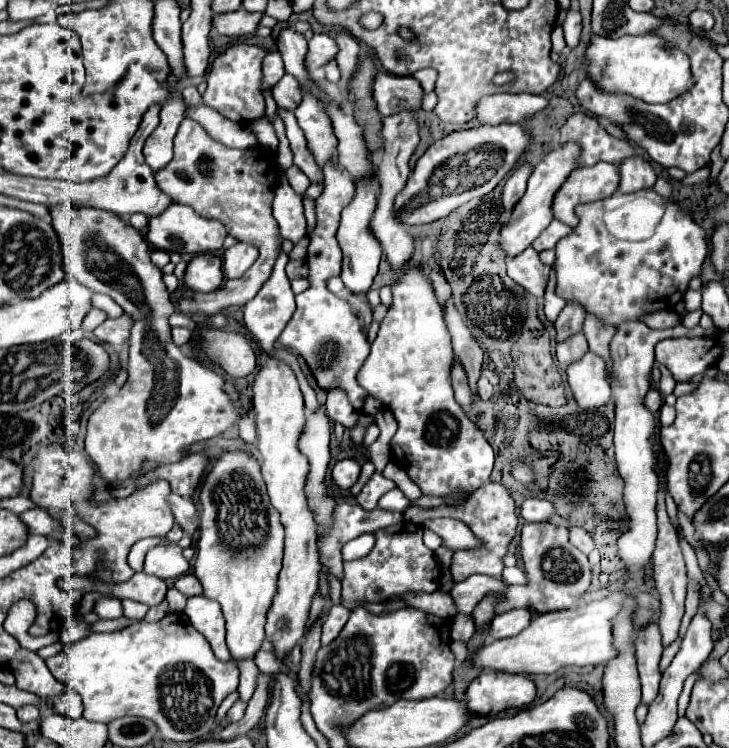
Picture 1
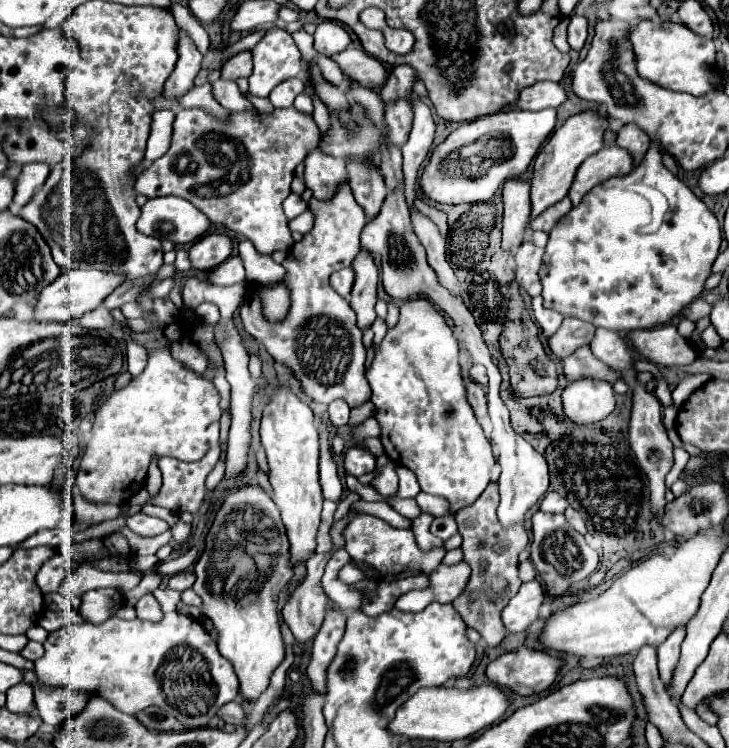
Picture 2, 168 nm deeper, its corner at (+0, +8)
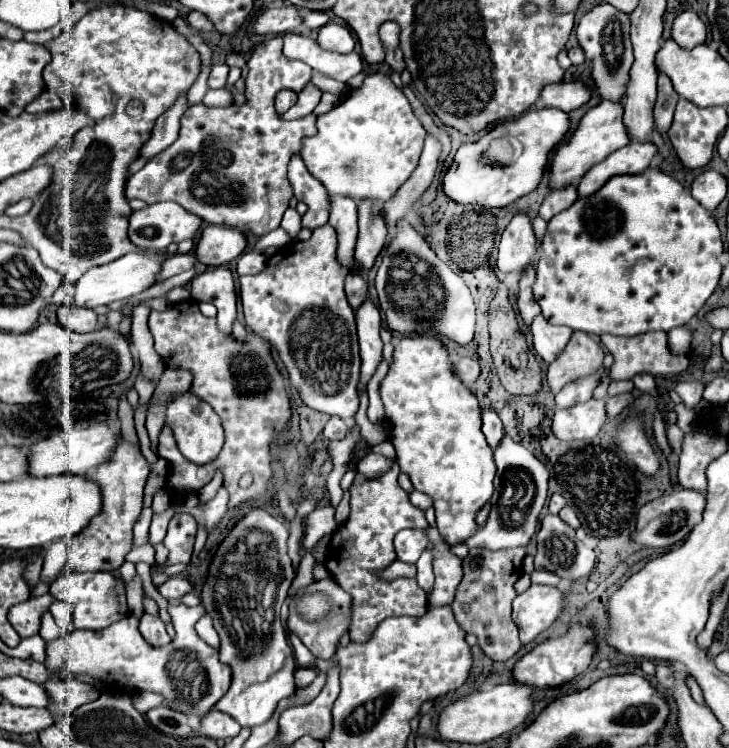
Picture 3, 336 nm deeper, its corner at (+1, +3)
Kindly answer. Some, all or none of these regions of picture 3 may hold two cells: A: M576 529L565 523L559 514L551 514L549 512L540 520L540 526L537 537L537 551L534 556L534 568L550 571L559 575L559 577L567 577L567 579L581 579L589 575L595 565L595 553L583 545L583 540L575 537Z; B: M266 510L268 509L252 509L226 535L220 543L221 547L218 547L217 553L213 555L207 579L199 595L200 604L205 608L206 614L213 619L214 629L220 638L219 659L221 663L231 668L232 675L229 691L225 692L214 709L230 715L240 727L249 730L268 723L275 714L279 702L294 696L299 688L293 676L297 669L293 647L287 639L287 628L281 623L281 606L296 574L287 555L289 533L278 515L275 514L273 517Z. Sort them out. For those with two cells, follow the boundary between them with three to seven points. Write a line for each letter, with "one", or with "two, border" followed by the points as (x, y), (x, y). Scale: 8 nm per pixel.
A: one
B: one

